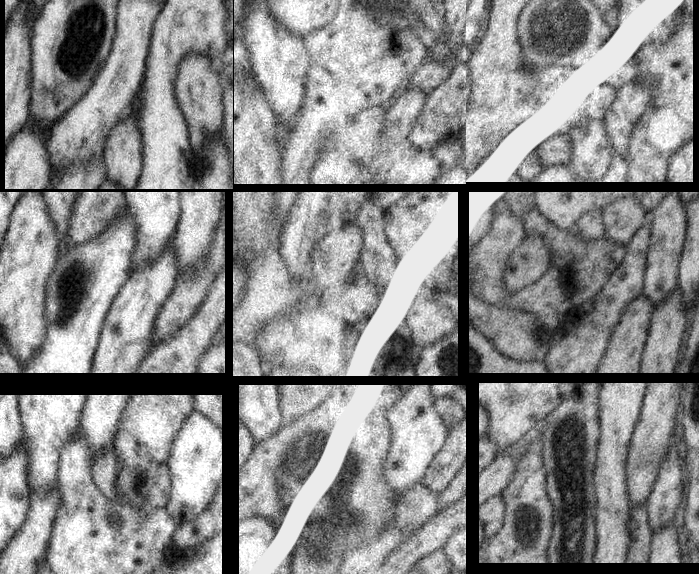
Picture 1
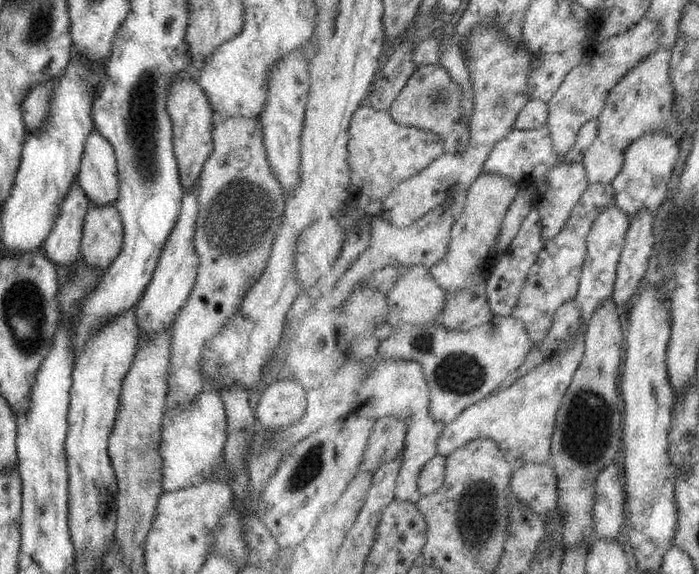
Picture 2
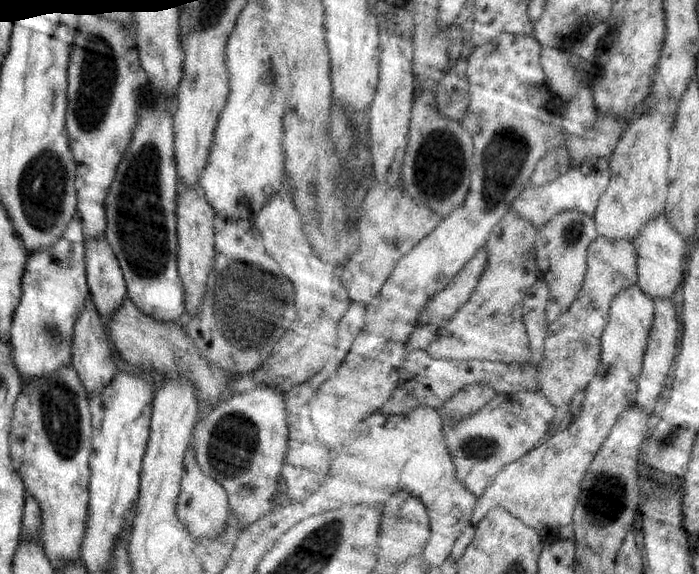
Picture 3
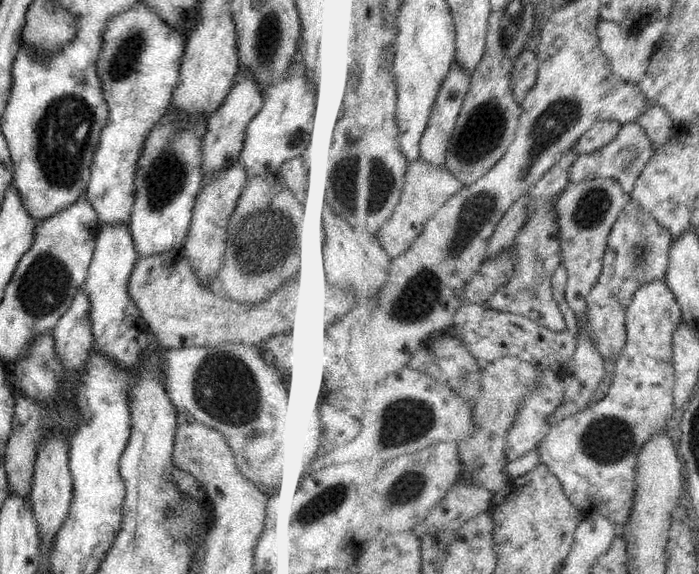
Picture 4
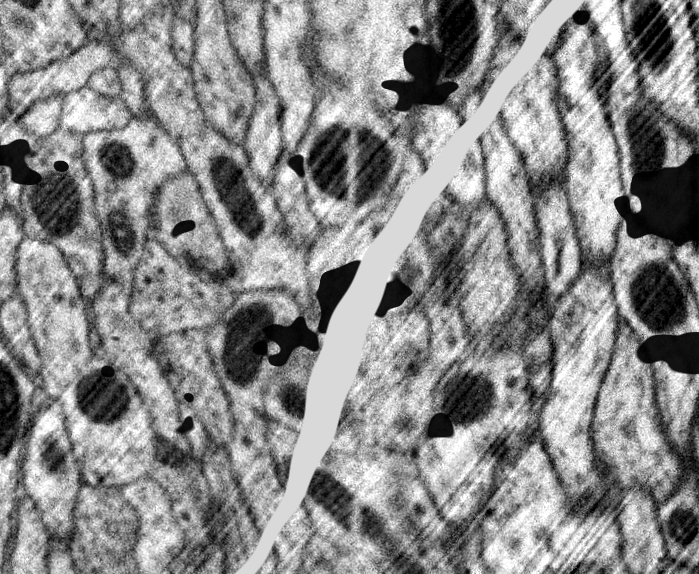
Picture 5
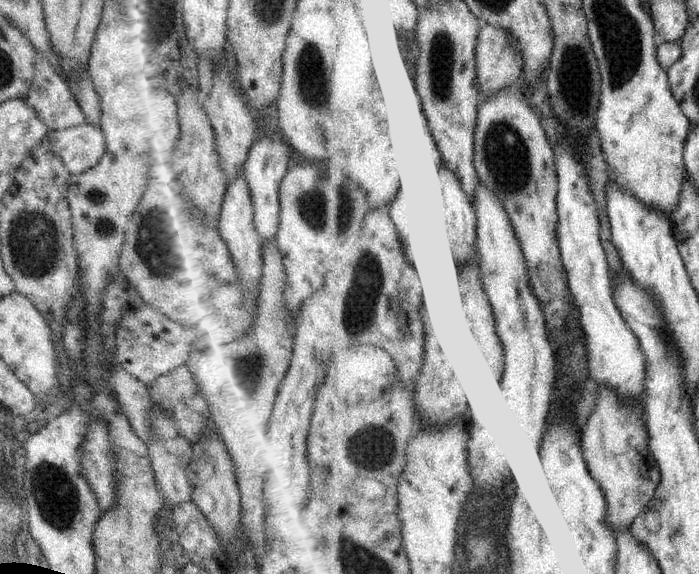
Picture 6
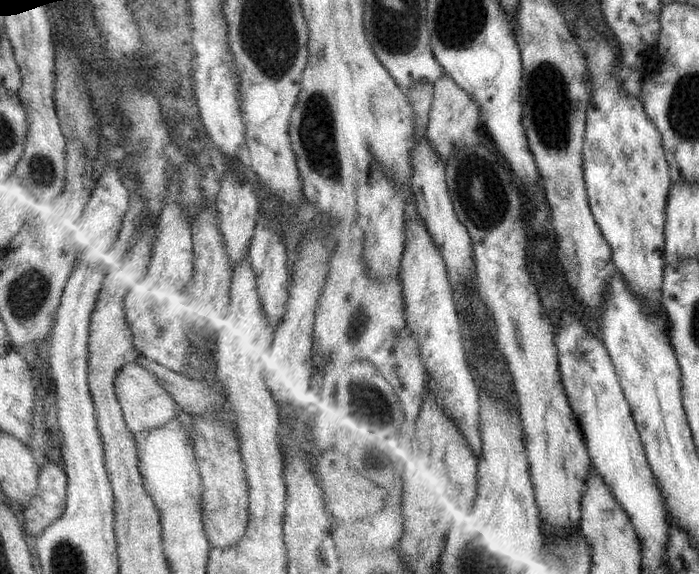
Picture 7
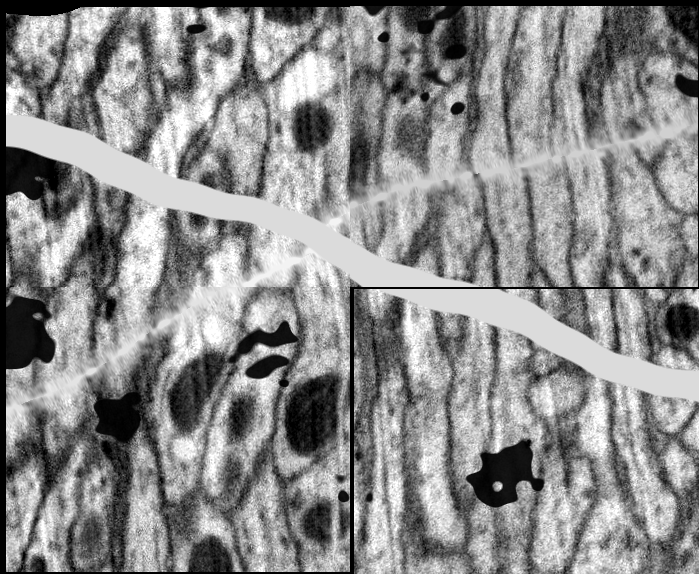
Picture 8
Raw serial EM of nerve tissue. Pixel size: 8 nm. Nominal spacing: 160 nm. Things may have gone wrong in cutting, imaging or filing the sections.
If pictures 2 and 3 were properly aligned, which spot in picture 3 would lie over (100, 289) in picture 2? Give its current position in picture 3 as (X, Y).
(124, 369)

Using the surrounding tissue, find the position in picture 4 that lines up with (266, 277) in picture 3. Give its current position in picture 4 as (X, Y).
(286, 206)

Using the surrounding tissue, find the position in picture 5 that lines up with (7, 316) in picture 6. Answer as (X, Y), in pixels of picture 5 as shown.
(25, 273)

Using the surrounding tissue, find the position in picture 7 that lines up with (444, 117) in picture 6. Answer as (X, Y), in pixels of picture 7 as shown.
(421, 148)

